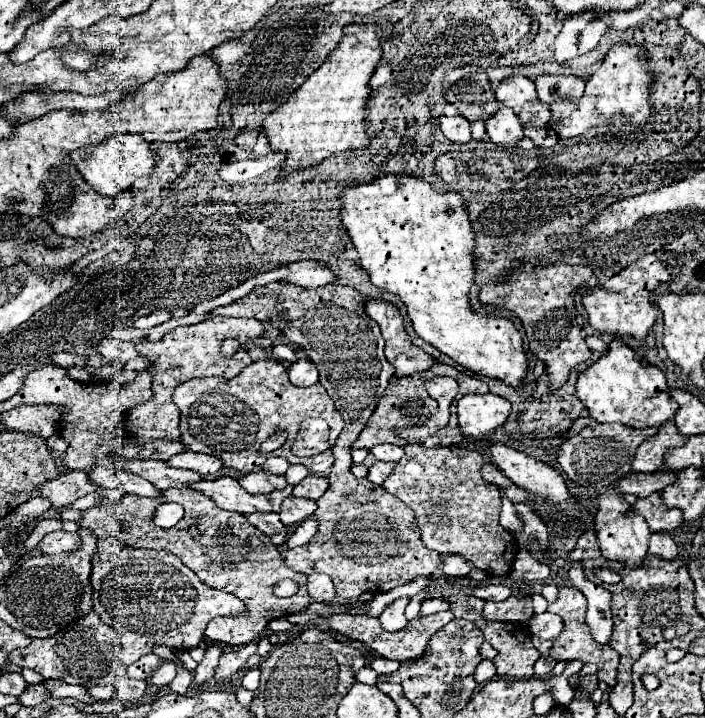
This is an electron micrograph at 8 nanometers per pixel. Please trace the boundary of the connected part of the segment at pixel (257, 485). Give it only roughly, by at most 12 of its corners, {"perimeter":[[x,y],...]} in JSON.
{"perimeter":[[249,472],[239,484],[249,494],[285,488],[285,474]]}

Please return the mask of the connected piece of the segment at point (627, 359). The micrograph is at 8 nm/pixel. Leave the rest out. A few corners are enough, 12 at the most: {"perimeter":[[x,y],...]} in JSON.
{"perimeter":[[621,340],[579,372],[597,422],[661,426],[665,374]]}

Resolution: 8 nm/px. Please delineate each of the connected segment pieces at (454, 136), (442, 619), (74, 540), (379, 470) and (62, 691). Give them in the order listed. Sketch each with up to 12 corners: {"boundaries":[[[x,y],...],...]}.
{"boundaries":[[[439,116],[439,128],[455,144],[471,140],[471,122],[463,116]],[[333,614],[329,628],[359,640],[383,658],[405,660],[425,646],[453,614],[415,616],[399,632],[379,618]],[[57,530],[39,542],[43,554],[79,548],[75,532]],[[375,462],[367,478],[373,484],[383,480],[393,472],[395,462]],[[45,680],[51,698],[95,702],[85,686],[63,680]]]}

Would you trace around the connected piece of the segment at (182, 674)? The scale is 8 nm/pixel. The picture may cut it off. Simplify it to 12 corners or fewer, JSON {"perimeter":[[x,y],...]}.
{"perimeter":[[177,664],[177,676],[169,684],[173,692],[185,694],[193,680],[183,664]]}

